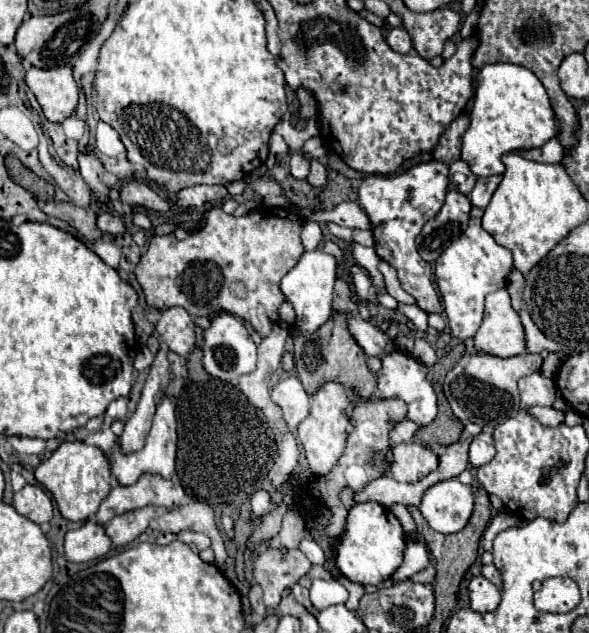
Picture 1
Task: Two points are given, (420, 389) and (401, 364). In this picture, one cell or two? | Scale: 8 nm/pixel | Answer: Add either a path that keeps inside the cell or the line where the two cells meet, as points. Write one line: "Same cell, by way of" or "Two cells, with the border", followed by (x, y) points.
Same cell, by way of (403, 381)

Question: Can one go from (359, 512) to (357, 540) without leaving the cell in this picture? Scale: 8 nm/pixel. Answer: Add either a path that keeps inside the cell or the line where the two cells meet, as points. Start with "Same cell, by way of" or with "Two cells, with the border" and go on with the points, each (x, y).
Same cell, by way of (359, 526)

